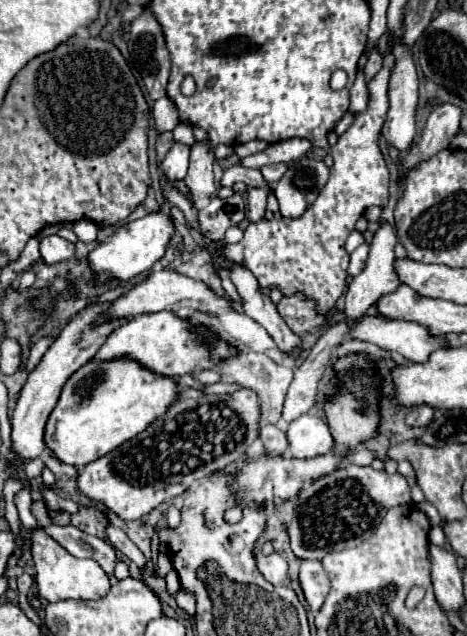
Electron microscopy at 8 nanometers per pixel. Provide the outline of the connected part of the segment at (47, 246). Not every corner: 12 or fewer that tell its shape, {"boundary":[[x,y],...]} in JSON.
{"boundary":[[57,234],[41,240],[43,262],[71,258],[75,244]]}

